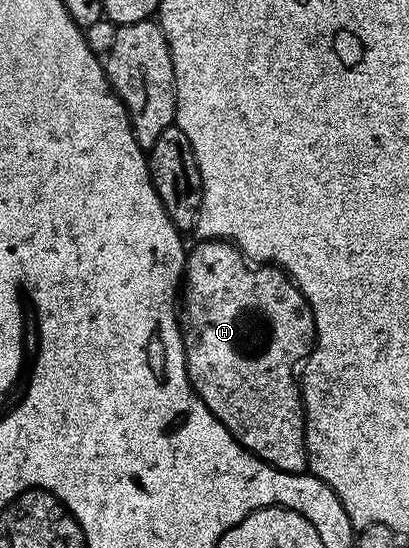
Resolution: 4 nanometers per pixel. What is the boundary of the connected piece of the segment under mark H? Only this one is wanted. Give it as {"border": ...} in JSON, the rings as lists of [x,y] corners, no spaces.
{"border":[[[200,240],[195,244],[197,246],[193,250],[191,247],[186,254],[186,265],[182,279],[182,305],[178,310],[180,335],[184,337],[186,368],[192,390],[203,400],[206,408],[210,408],[210,412],[214,412],[214,416],[228,429],[230,436],[234,436],[234,440],[238,440],[238,444],[242,444],[254,456],[258,456],[263,462],[282,472],[305,473],[308,470],[308,449],[304,439],[304,403],[300,400],[298,367],[312,353],[312,348],[316,344],[316,321],[312,315],[310,304],[304,299],[300,289],[292,283],[291,278],[279,266],[249,264],[244,255],[231,242]]]}

